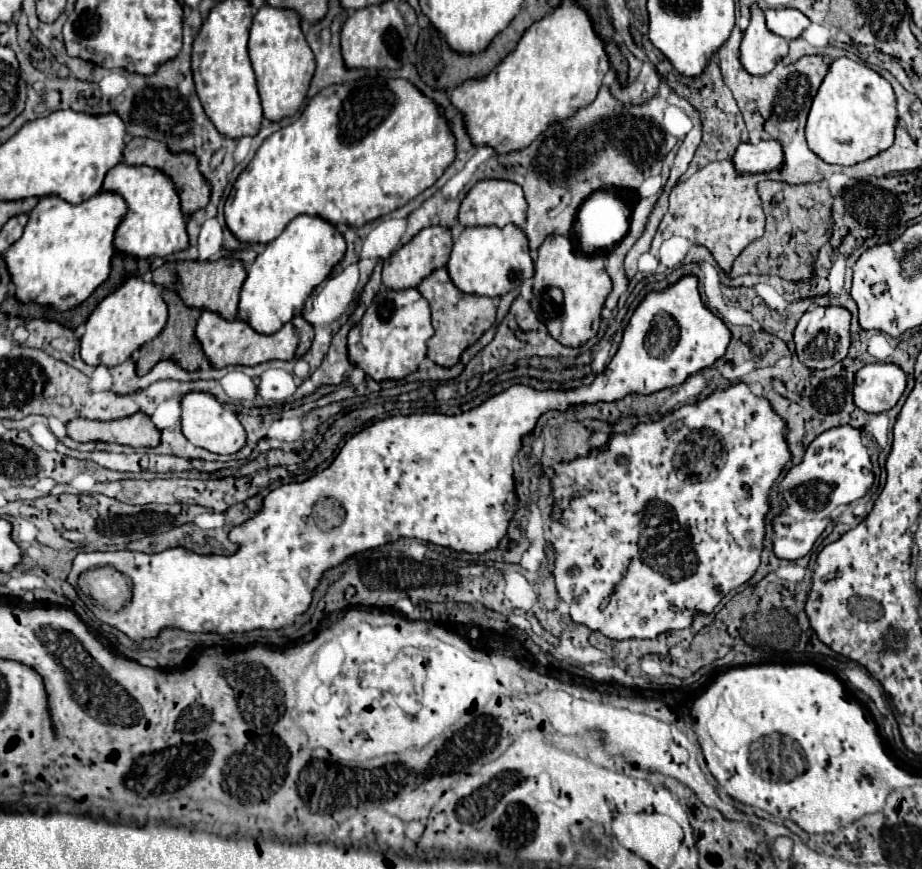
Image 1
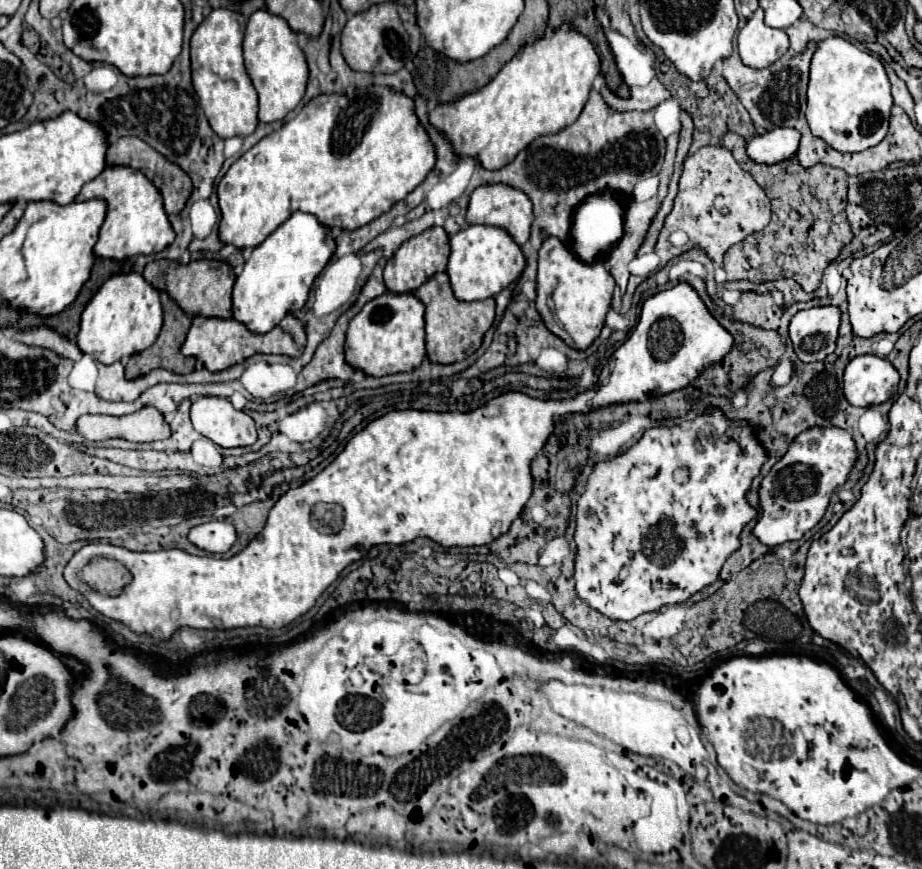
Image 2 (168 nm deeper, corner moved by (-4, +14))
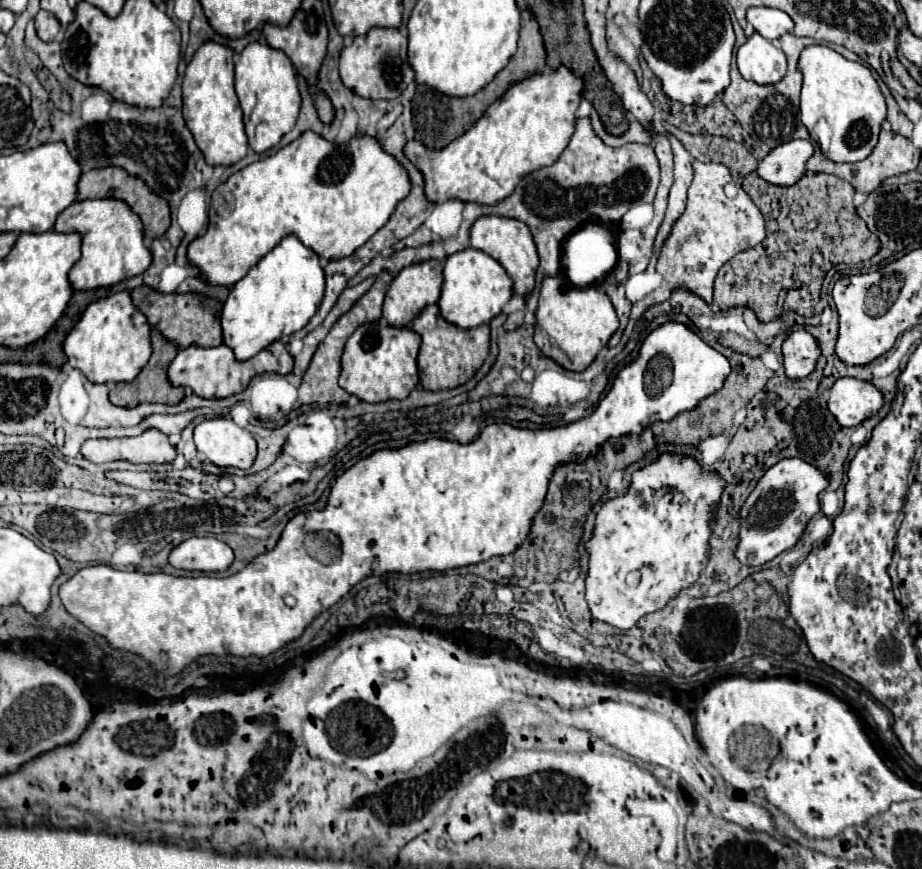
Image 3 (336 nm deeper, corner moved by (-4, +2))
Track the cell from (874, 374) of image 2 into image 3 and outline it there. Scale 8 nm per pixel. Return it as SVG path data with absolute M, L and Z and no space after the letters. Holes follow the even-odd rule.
M840 378L830 388L828 410L842 426L858 426L866 418L880 412L884 406L884 394L866 380Z

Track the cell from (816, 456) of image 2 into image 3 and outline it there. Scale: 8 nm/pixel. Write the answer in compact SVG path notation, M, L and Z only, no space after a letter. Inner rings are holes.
M790 458L780 460L770 468L756 484L756 490L748 496L740 510L740 544L736 558L746 566L762 566L776 558L780 552L790 550L802 538L810 518L820 512L818 494L826 490L830 476L806 460Z

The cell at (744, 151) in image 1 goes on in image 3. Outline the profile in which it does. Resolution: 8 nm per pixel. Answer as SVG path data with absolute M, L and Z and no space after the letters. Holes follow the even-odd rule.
M790 140L776 146L758 162L758 176L770 184L792 186L806 172L804 164L814 148L808 140Z

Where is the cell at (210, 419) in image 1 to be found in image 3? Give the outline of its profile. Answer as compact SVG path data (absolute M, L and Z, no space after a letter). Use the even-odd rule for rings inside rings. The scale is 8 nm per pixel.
M208 418L196 424L194 428L194 444L198 452L202 452L216 466L234 466L234 468L250 468L256 458L256 440L252 434L232 422L232 418Z

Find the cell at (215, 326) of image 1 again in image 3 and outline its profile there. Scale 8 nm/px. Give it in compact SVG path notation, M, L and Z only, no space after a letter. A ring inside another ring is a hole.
M188 346L172 360L168 368L168 378L174 386L190 386L194 394L204 398L226 398L232 394L242 392L252 376L262 372L280 372L278 360L272 356L270 350L262 350L252 360L236 360L234 352L230 348L214 346L214 348L200 348L200 346Z

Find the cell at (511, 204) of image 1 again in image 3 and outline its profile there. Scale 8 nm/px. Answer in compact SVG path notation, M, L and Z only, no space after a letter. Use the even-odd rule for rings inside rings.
M480 216L472 228L470 228L470 242L472 248L478 248L492 258L496 258L508 272L508 276L514 280L514 292L526 296L534 286L534 274L538 266L538 254L536 244L530 236L530 228L514 218L502 218L502 216Z

